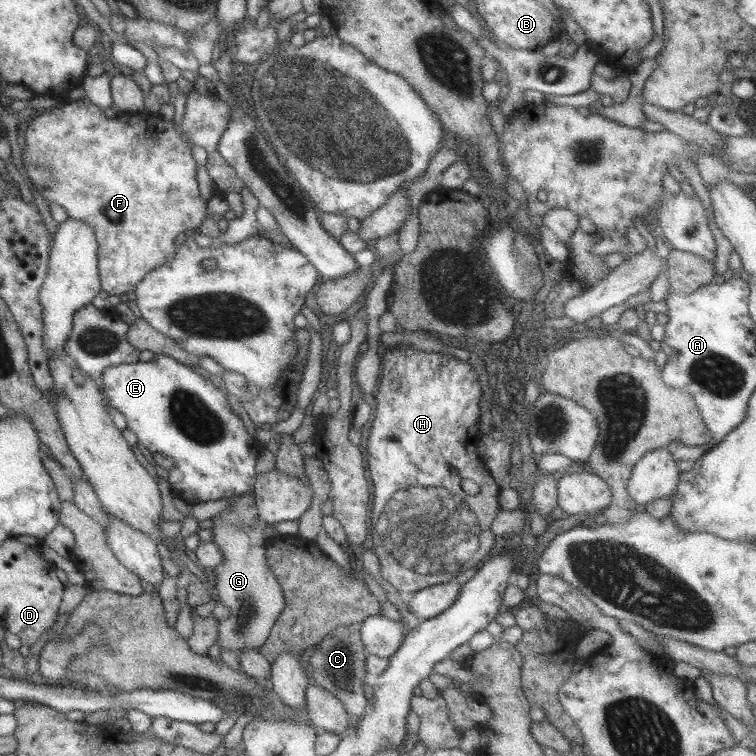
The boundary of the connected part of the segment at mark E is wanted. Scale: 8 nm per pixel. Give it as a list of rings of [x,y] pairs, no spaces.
[[[155,354],[147,362],[121,363],[105,369],[101,392],[106,402],[124,416],[126,428],[135,433],[149,453],[172,459],[175,467],[168,470],[167,481],[173,495],[185,503],[194,505],[253,490],[255,463],[261,446],[257,439],[247,433],[237,414],[231,411],[224,391],[195,373],[192,367],[161,354]]]

